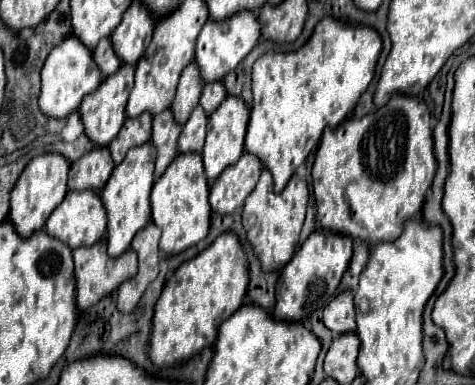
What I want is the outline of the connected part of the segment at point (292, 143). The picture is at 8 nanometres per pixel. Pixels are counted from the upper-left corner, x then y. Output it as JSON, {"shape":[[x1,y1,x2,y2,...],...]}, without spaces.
{"shape":[[323,18,297,52,265,52,257,58,251,74,253,108,245,150,269,168,275,192,281,192,291,174,307,160,323,130,339,126,355,108,373,80,379,54,381,36,375,28]]}

